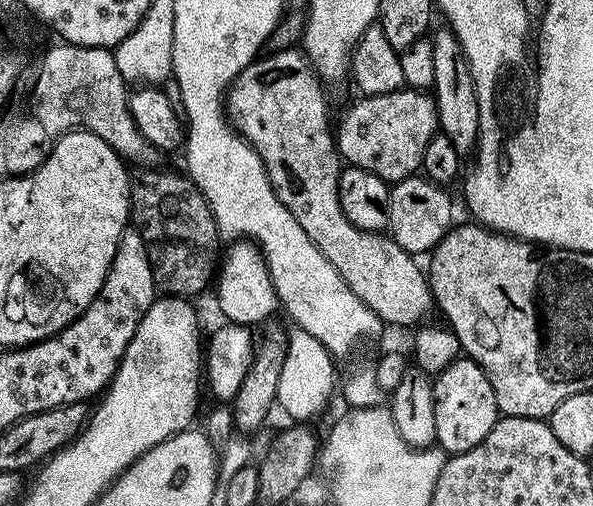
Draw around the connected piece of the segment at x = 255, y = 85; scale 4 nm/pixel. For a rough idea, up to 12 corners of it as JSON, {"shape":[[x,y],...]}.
{"shape":[[265,53],[226,95],[277,200],[396,326],[434,310],[419,261],[350,224],[326,86]]}

